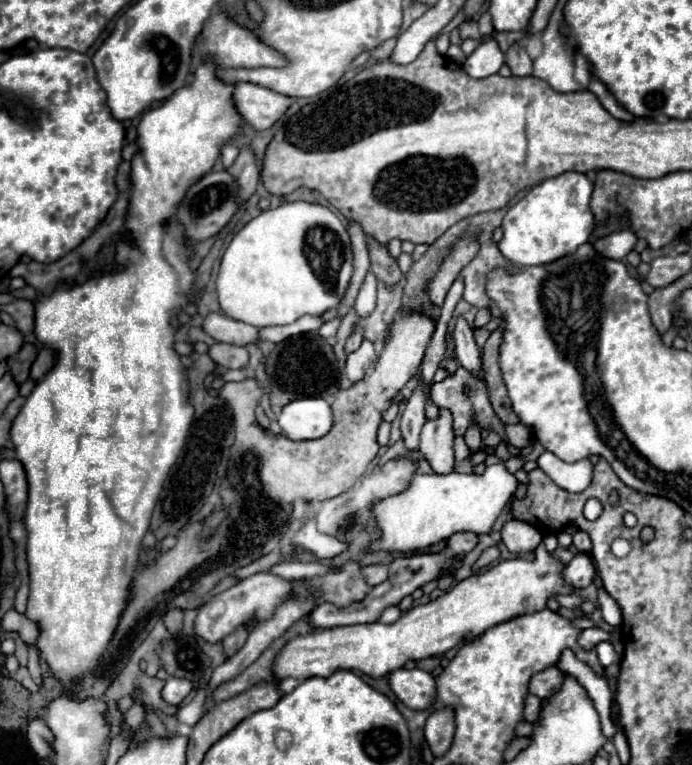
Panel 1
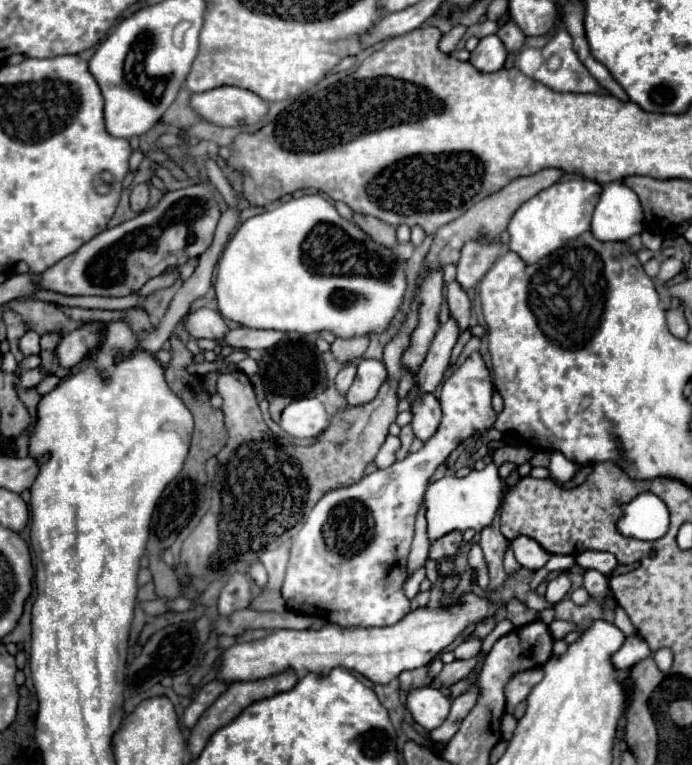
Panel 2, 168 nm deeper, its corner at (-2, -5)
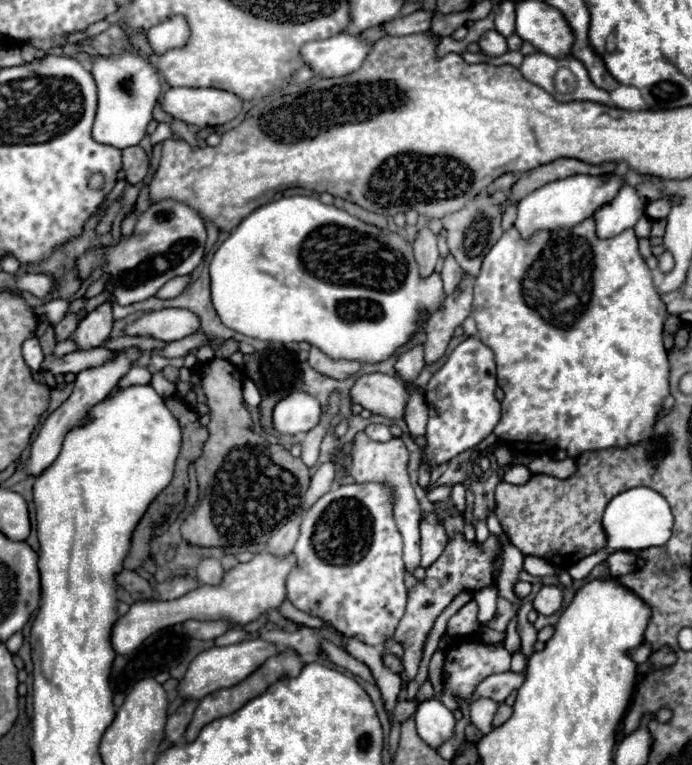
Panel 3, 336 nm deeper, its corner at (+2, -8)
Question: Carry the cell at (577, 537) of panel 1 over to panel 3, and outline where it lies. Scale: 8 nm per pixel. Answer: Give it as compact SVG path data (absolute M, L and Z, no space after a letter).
M623 550L623 552L615 552L613 556L607 558L609 564L609 576L625 576L635 572L635 562L637 562L637 554L631 550Z

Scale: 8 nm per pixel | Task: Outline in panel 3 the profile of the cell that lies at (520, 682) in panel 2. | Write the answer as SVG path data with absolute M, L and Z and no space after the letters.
M501 672L501 674L493 674L489 678L485 678L477 690L475 690L475 696L485 696L485 698L491 698L495 702L505 702L513 690L517 690L521 684L523 684L525 676L523 674L515 674L515 672Z

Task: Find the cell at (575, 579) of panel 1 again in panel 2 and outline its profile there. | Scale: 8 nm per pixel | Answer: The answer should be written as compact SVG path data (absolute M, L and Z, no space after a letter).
M561 573L561 575L557 575L555 579L549 581L545 597L551 603L559 603L563 599L563 595L567 595L569 591L571 591L571 577L567 573Z

